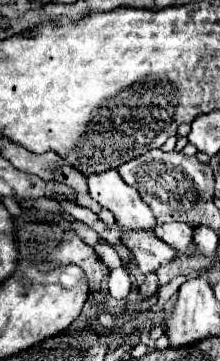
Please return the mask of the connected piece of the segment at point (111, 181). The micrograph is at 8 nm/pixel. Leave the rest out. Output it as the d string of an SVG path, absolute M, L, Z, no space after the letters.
M116 170L92 174L88 178L88 188L92 198L102 208L108 208L114 214L118 226L124 230L152 232L156 228L156 220L148 204L140 198L138 190L122 182Z

